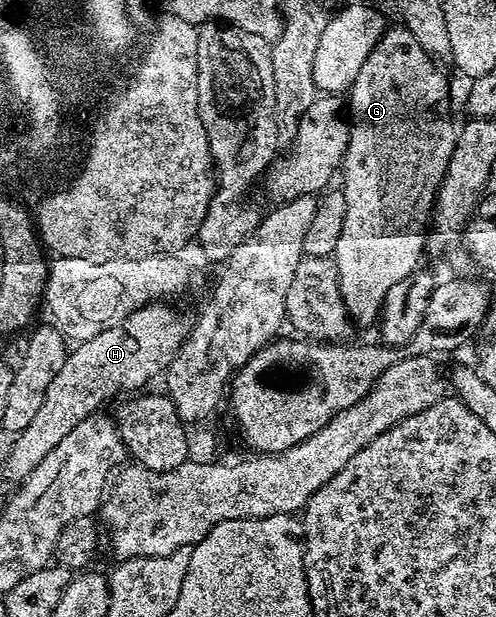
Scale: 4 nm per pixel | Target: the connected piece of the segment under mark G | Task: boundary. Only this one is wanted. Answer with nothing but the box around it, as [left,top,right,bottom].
[332,26,455,328]

